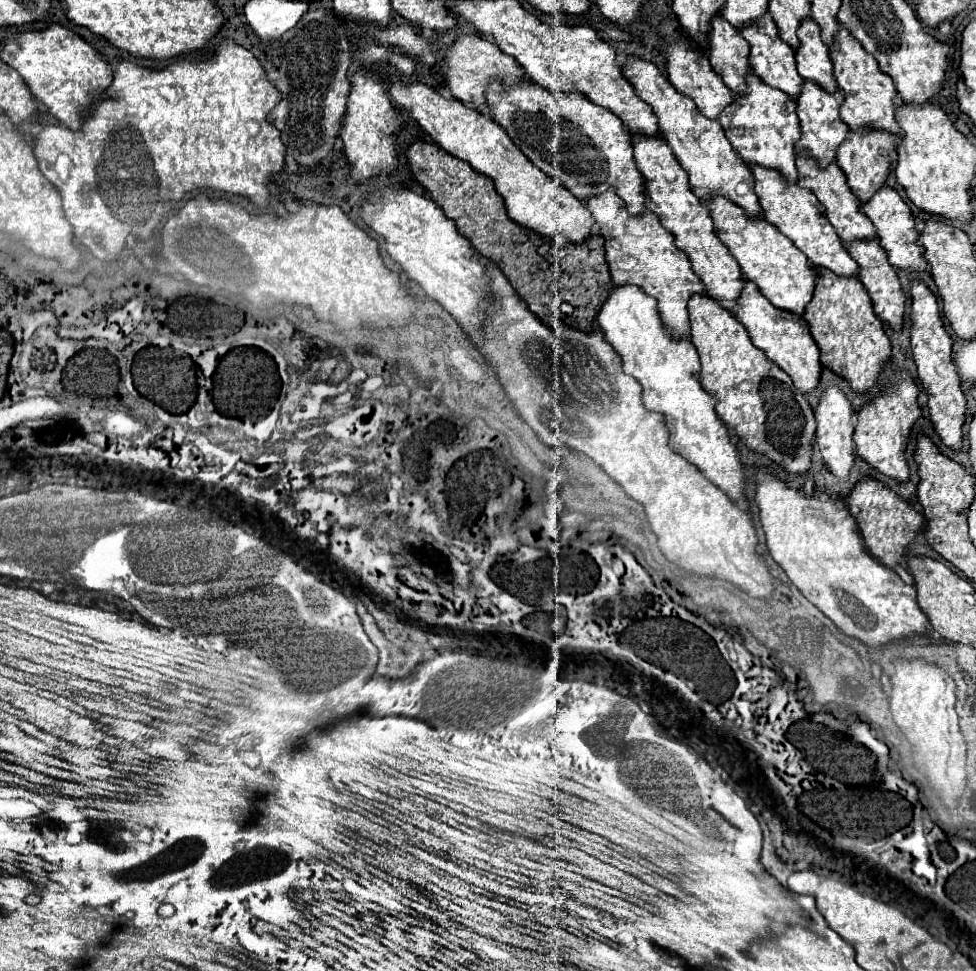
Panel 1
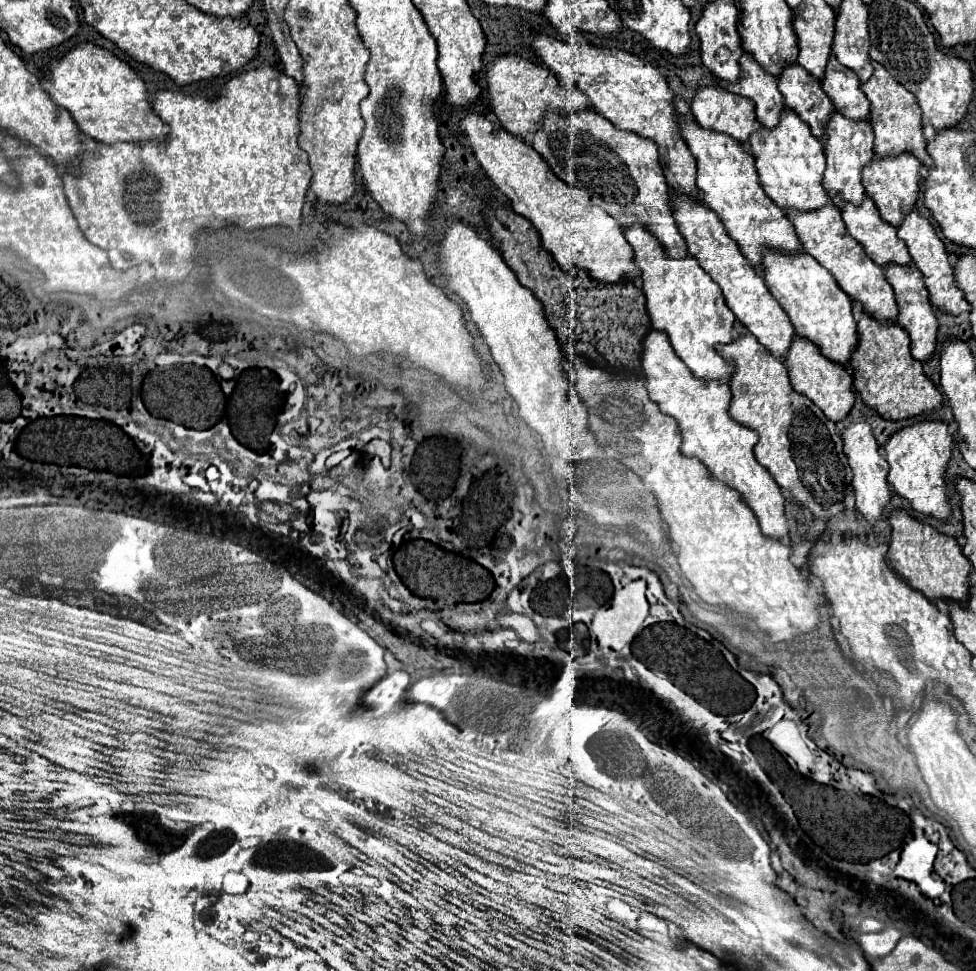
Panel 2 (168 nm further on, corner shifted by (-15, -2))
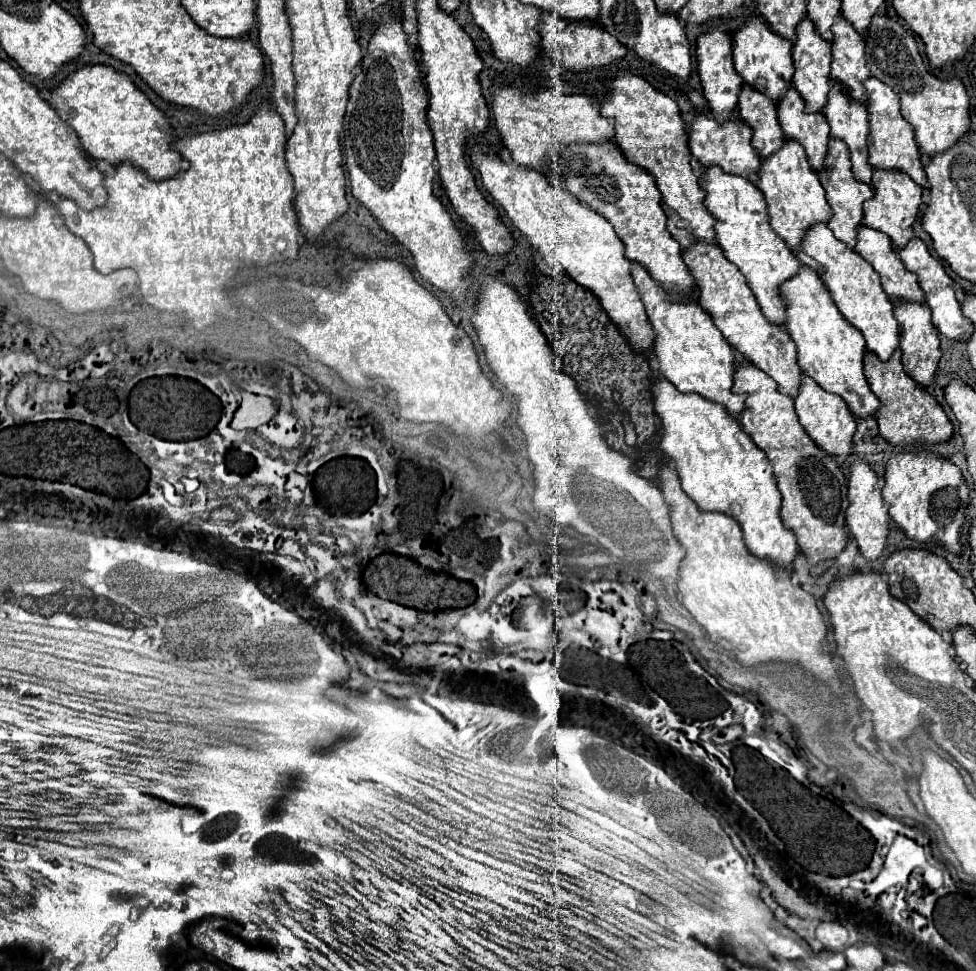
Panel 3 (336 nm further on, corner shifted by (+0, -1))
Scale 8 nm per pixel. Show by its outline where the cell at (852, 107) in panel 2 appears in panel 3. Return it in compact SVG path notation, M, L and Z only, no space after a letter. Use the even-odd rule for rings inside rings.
M833 82L833 88L829 92L829 100L825 106L825 118L831 126L831 136L847 144L855 178L871 186L873 166L867 160L869 158L867 154L867 136L869 136L867 108L863 108L859 102L853 102L843 92L841 84Z

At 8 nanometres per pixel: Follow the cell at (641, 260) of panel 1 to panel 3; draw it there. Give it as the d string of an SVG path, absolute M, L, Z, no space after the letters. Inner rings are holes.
M633 262L631 270L635 278L635 286L643 298L647 318L657 332L655 340L655 354L659 360L659 372L681 392L695 392L711 402L719 402L723 408L727 408L729 416L739 420L743 412L743 400L741 396L735 396L731 392L733 386L733 350L723 340L721 332L717 332L713 320L705 310L689 300L683 304L673 304L667 300L667 294L661 290L661 286L649 276L649 272Z

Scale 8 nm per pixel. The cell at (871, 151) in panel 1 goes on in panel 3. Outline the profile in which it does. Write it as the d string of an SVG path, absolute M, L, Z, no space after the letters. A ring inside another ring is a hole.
M875 170L873 172L873 198L863 204L865 220L863 224L887 234L891 238L893 248L903 248L913 236L913 224L919 218L919 208L923 204L921 194L923 190L903 172L889 172L889 170Z

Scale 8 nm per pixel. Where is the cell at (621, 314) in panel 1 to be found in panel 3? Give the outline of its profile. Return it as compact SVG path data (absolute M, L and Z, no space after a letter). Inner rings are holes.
M651 374L651 378L655 412L665 426L659 448L675 464L683 492L697 504L697 508L701 508L701 512L721 512L735 518L743 530L743 542L753 556L767 558L775 564L777 570L791 570L793 560L799 554L799 544L793 530L789 530L781 522L781 492L777 488L773 468L767 456L763 456L763 450L753 444L753 440L741 430L737 420L731 420L721 404L709 402L699 394L683 394L673 388L673 384L669 384L661 374Z

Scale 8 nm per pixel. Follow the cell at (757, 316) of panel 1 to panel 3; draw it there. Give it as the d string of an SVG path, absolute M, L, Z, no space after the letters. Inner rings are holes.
M803 374L801 390L795 398L795 410L805 432L809 432L809 438L815 440L815 444L823 448L823 452L833 456L839 464L843 464L845 458L853 454L853 434L857 426L855 426L855 418L851 416L849 408L845 408L845 402L839 396L825 392L819 384L815 384L809 376Z

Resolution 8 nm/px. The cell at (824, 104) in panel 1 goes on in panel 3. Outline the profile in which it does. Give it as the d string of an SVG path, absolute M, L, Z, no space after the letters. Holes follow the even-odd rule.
M833 138L829 140L829 152L825 158L825 168L823 172L819 172L819 180L827 192L827 202L833 210L833 218L829 220L827 226L833 230L835 238L843 240L853 250L857 244L857 230L863 222L863 202L867 202L873 196L873 192L867 184L861 184L853 178L849 150L841 140L833 140Z

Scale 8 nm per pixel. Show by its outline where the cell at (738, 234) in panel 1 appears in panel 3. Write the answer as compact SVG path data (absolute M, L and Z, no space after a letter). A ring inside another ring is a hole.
M801 266L799 274L787 280L781 290L789 312L787 332L797 346L801 370L823 390L841 396L855 418L873 418L879 410L879 398L871 392L863 376L865 338L861 332L843 318L833 298L829 296L829 290L811 268Z

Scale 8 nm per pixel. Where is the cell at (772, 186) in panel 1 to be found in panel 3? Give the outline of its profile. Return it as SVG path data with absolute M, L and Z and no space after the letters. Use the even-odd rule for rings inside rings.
M815 224L803 240L803 252L815 258L821 266L825 266L825 274L821 276L823 284L831 292L837 308L845 316L849 324L853 324L867 340L867 348L881 360L887 362L891 354L899 346L899 322L893 314L893 302L885 294L877 272L851 248L847 248L841 240L833 236L833 232L825 224Z

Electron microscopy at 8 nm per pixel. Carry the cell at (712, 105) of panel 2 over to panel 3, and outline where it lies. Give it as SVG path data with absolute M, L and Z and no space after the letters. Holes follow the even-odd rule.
M697 114L693 124L691 124L689 148L691 148L691 154L695 156L695 160L699 160L703 168L719 166L727 174L747 178L751 184L757 184L757 180L759 180L761 158L755 152L755 148L751 146L751 128L741 120L717 124L715 118L709 118L705 114Z

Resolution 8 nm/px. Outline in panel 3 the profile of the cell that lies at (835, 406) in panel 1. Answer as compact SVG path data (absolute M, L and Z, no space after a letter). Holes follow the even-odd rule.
M853 460L851 466L851 478L849 478L849 508L847 508L847 526L849 532L853 534L859 552L865 556L865 560L877 560L881 558L885 546L887 546L887 536L889 536L889 506L885 504L883 496L883 480L875 476L875 472L863 462L863 460Z

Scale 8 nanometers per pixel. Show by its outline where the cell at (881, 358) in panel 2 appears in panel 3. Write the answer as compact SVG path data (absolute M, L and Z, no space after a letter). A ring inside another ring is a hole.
M897 350L887 362L881 362L875 354L867 352L865 356L865 378L871 386L871 390L881 400L881 408L877 410L877 422L881 436L897 446L897 444L941 444L949 442L953 436L953 426L949 418L945 416L943 408L937 404L937 400L921 386L917 384L909 374L905 374L901 364L901 352Z

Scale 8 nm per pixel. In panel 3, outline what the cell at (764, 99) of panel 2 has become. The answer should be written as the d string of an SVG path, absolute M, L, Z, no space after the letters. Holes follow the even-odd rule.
M743 86L737 106L741 120L753 130L755 150L761 158L769 158L783 144L783 132L777 122L777 106L751 86Z

